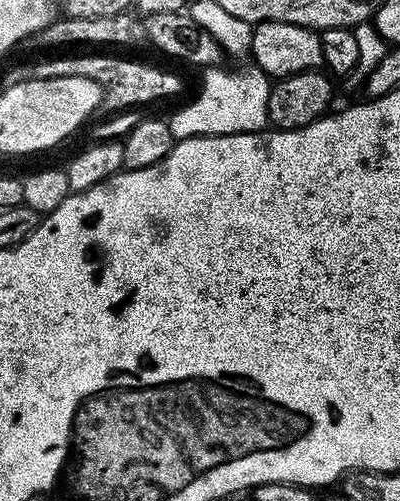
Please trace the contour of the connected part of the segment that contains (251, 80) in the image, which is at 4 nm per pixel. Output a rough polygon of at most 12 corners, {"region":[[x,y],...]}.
{"region":[[258,67],[207,69],[170,116],[176,140],[268,126],[272,80]]}

